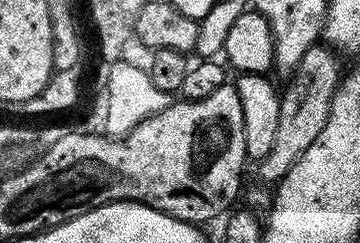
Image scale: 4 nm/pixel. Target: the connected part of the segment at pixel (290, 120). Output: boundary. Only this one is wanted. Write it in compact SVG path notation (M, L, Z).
M317 44L305 52L304 58L300 60L289 77L289 84L281 91L280 114L278 115L278 127L276 138L271 151L259 161L258 176L266 184L252 184L245 187L244 200L249 209L261 212L268 212L273 204L272 185L282 180L284 174L295 164L300 154L304 152L319 137L328 114L331 112L331 100L342 77L342 69L338 64L336 55L324 44Z

